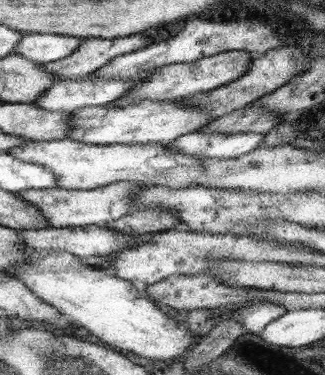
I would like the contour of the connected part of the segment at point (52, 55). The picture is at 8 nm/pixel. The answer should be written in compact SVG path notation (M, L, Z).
M25 34L16 53L34 62L45 64L70 56L84 38L59 34Z

